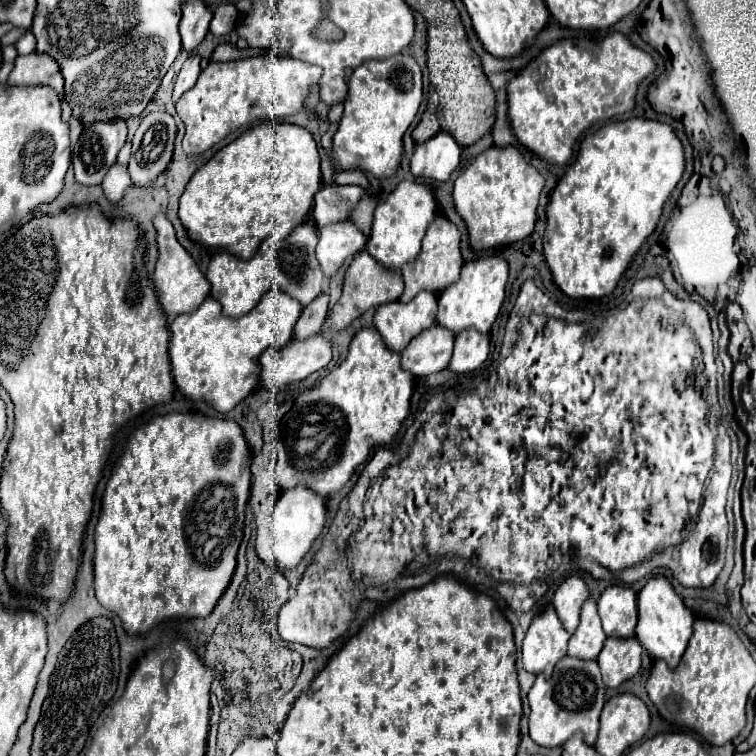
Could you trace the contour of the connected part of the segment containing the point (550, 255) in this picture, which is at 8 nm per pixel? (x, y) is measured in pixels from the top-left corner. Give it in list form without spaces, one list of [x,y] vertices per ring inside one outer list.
[[[644,117],[612,121],[582,139],[574,163],[558,181],[546,207],[544,257],[556,285],[568,297],[604,297],[614,291],[640,245],[652,235],[662,207],[684,175],[684,147],[668,123]]]

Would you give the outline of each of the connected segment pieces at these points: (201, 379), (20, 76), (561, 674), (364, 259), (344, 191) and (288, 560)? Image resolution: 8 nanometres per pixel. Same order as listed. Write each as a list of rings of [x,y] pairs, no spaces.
[[[272,287],[252,311],[240,317],[222,315],[220,303],[214,297],[208,297],[196,311],[178,315],[170,325],[170,359],[178,389],[194,401],[206,401],[220,413],[234,409],[260,381],[260,353],[270,346],[290,343],[300,313],[302,305],[296,299]]]
[[[30,53],[24,57],[16,57],[14,69],[8,77],[8,85],[50,85],[54,87],[60,97],[62,120],[68,126],[70,125],[72,110],[64,101],[64,79],[58,71],[58,65],[48,55]]]
[[[564,657],[556,663],[554,673],[550,679],[542,675],[536,677],[534,687],[528,693],[530,703],[530,737],[540,747],[560,747],[564,745],[574,733],[582,733],[588,745],[594,745],[598,735],[598,721],[604,699],[606,687],[602,683],[598,663],[596,661],[580,661],[572,657]]]
[[[360,251],[354,261],[350,263],[346,277],[344,277],[344,287],[342,287],[342,295],[338,299],[338,303],[332,307],[330,313],[330,323],[334,325],[336,331],[346,329],[354,319],[358,319],[362,313],[366,313],[372,307],[378,307],[382,303],[390,303],[390,301],[398,301],[400,295],[404,291],[404,281],[402,281],[402,273],[394,271],[394,269],[386,269],[380,263],[376,263],[368,251]]]
[[[336,183],[324,185],[314,197],[312,215],[316,225],[324,227],[330,223],[346,221],[362,195],[364,189],[358,185],[336,185]]]
[[[294,487],[282,491],[268,519],[268,539],[276,567],[278,569],[296,567],[310,551],[316,537],[322,533],[324,523],[326,523],[326,501],[320,495],[314,495],[314,491],[310,491],[308,487]]]

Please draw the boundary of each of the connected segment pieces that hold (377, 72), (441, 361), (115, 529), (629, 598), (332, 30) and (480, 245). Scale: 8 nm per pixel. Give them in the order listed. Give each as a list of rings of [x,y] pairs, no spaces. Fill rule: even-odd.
[[[394,55],[384,61],[370,61],[356,67],[348,79],[348,97],[344,101],[344,117],[338,125],[332,143],[332,157],[342,169],[366,169],[376,179],[394,177],[404,157],[402,137],[410,123],[414,121],[418,107],[422,103],[422,71],[410,55]]]
[[[430,327],[418,333],[408,347],[400,353],[402,369],[414,377],[428,377],[448,367],[452,357],[454,335],[444,327]]]
[[[168,413],[168,415],[153,418],[150,423],[138,427],[128,439],[124,453],[120,455],[116,467],[112,469],[112,477],[108,479],[104,497],[102,497],[102,515],[96,525],[96,555],[94,555],[94,587],[96,599],[116,613],[122,619],[122,625],[128,633],[146,633],[154,625],[162,623],[164,619],[196,619],[208,617],[216,607],[218,599],[226,591],[234,569],[236,569],[236,555],[242,541],[244,531],[244,513],[246,503],[250,497],[250,449],[242,435],[242,429],[236,421],[220,419],[212,421],[202,413]]]
[[[608,587],[598,599],[598,613],[608,637],[634,637],[638,611],[630,587]]]
[[[322,19],[322,23],[318,23],[314,33],[324,33],[324,39],[328,39],[328,41],[342,39],[342,31],[334,23],[330,23],[328,19]]]
[[[490,147],[480,153],[472,165],[454,181],[454,205],[464,219],[470,235],[470,247],[476,251],[498,245],[516,243],[534,231],[538,197],[544,187],[544,177],[524,161],[514,147]]]

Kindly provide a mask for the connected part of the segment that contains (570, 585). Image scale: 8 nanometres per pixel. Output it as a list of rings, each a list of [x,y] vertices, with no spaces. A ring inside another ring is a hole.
[[[568,577],[554,593],[552,607],[556,609],[558,619],[562,621],[562,627],[568,633],[574,633],[574,629],[580,623],[580,609],[582,603],[590,597],[586,583],[580,577]]]

